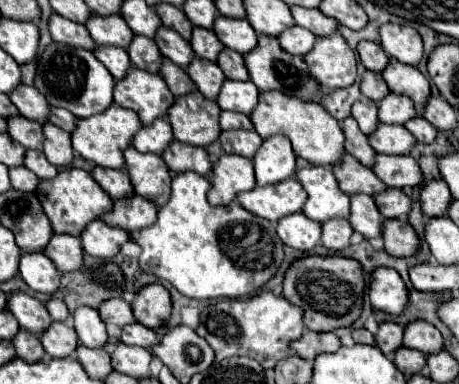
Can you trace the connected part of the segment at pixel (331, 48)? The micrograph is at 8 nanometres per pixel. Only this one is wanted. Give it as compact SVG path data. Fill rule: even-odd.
M341 33L317 39L315 49L305 57L311 75L327 89L349 87L357 79L357 59Z

